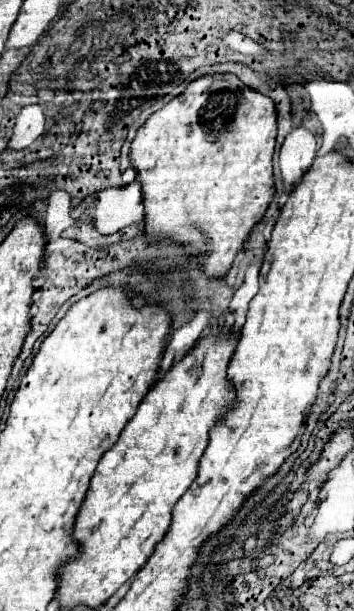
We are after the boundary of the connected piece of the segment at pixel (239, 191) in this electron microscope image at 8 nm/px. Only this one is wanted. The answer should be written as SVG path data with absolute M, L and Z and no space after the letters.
M206 76L198 82L192 84L190 90L186 90L186 94L176 96L174 100L170 100L162 110L154 112L144 126L136 132L136 138L132 140L130 146L130 168L134 168L138 182L142 186L142 202L144 202L144 226L146 226L146 236L148 242L160 242L164 238L170 238L172 242L180 244L186 248L186 256L190 260L196 258L200 270L208 276L208 278L224 278L228 274L228 270L234 264L234 258L240 250L244 250L244 242L250 238L254 226L264 218L272 196L276 192L274 188L274 176L272 176L272 156L274 156L274 144L276 144L276 108L272 98L260 94L260 92L248 92L248 98L244 98L242 92L236 90L216 90L220 88L220 78L218 76Z

